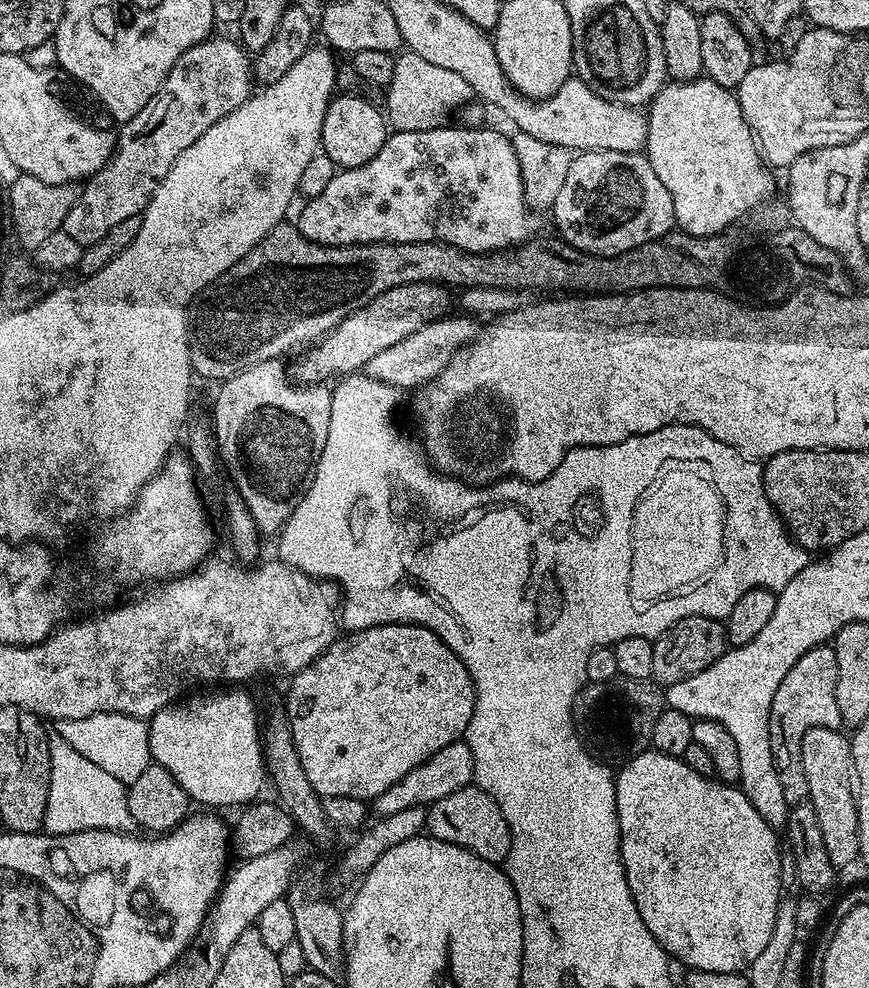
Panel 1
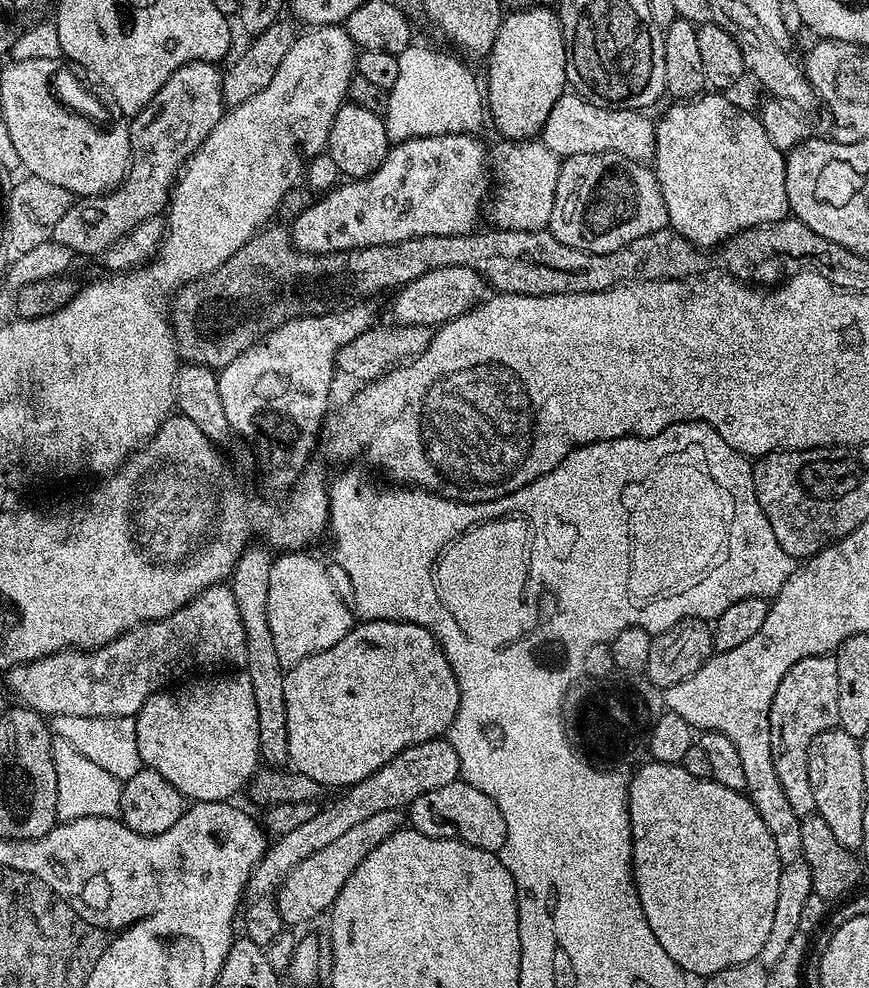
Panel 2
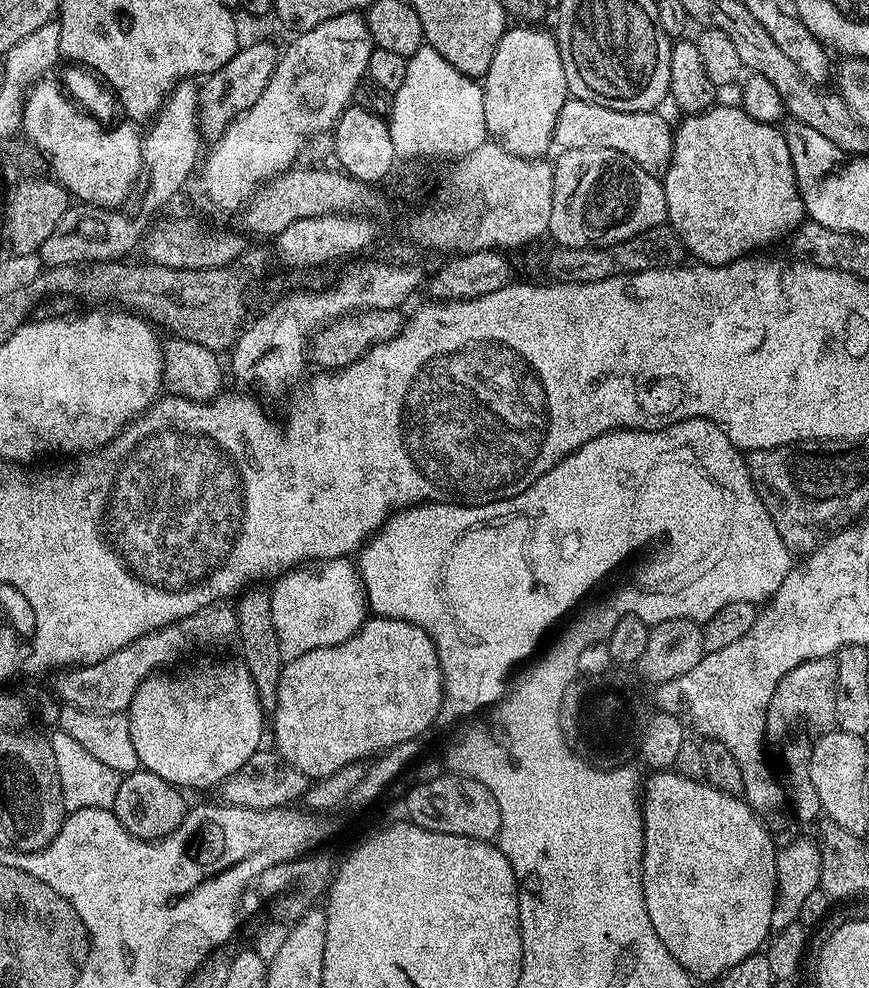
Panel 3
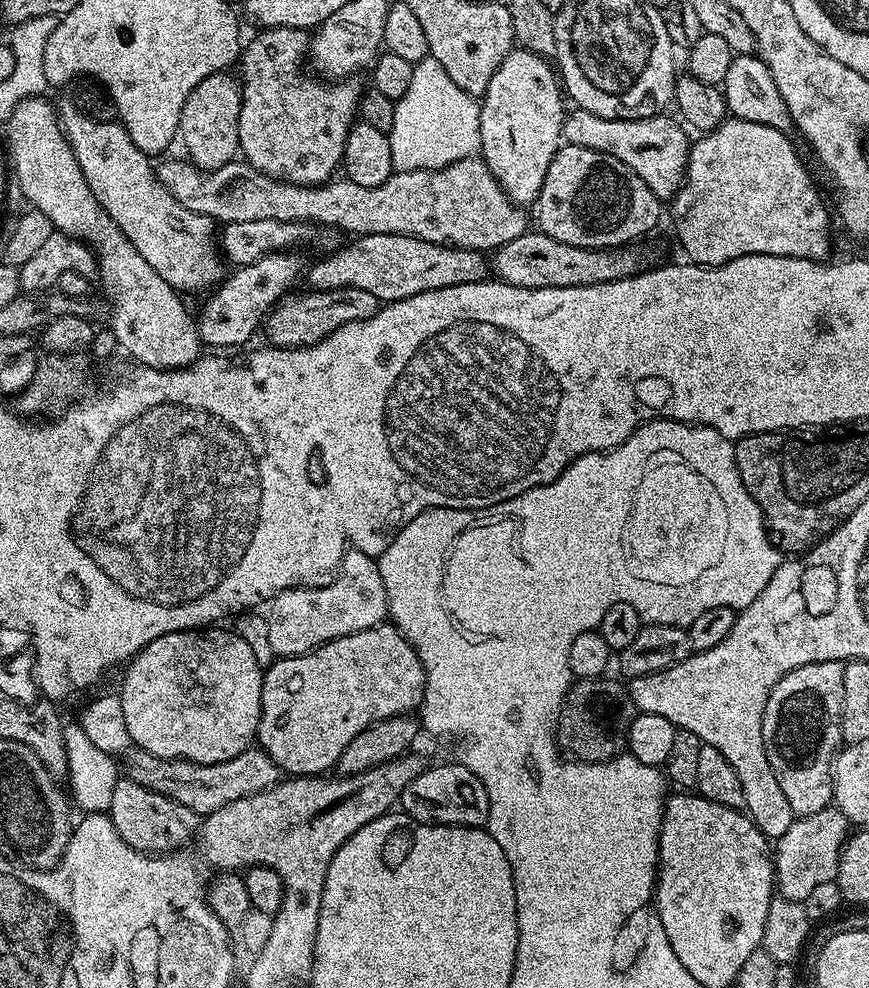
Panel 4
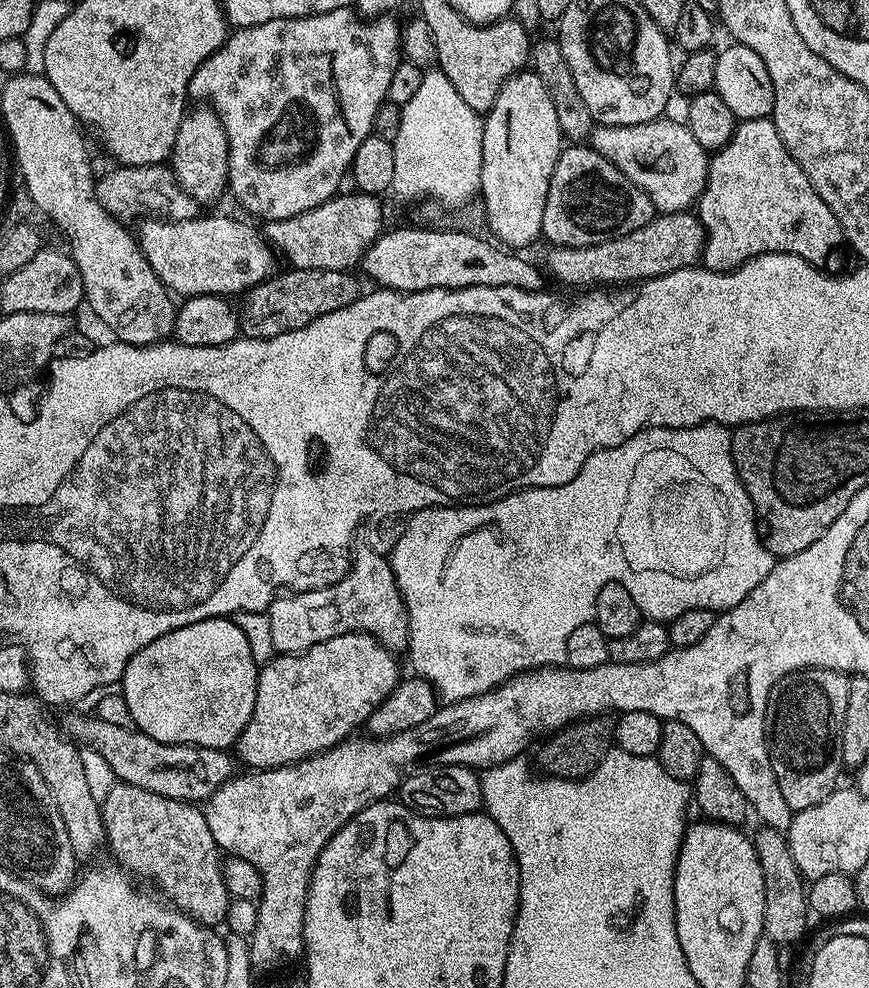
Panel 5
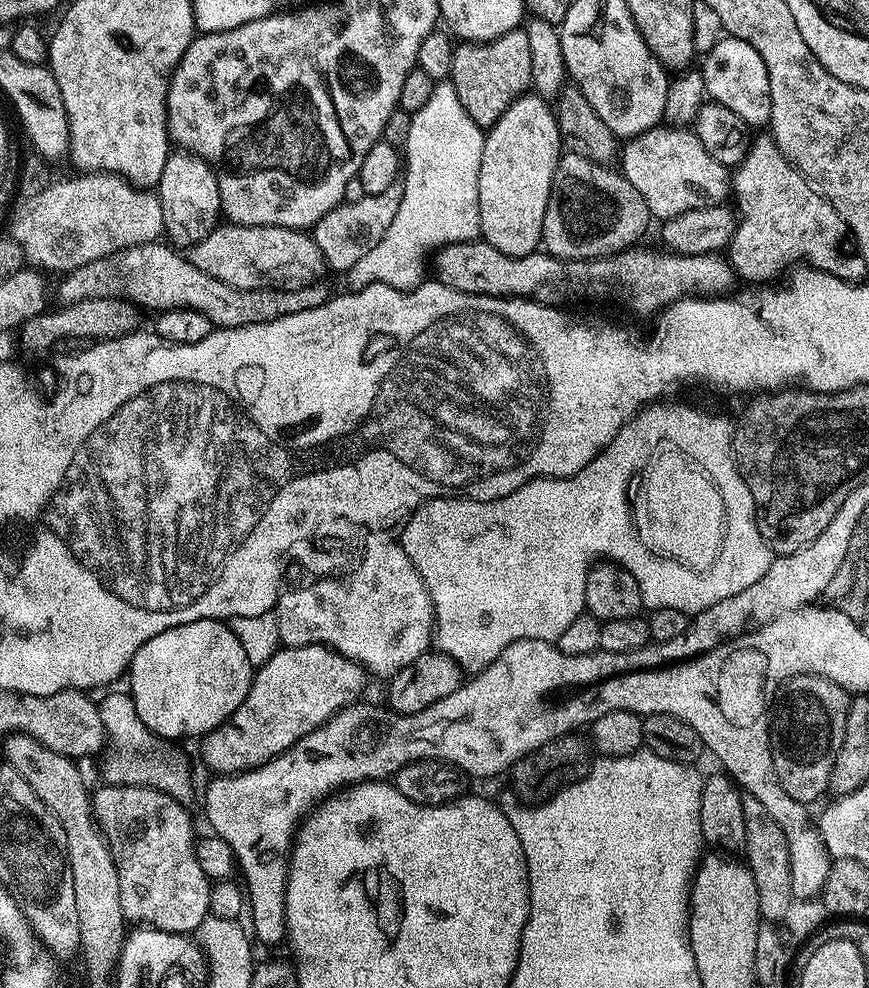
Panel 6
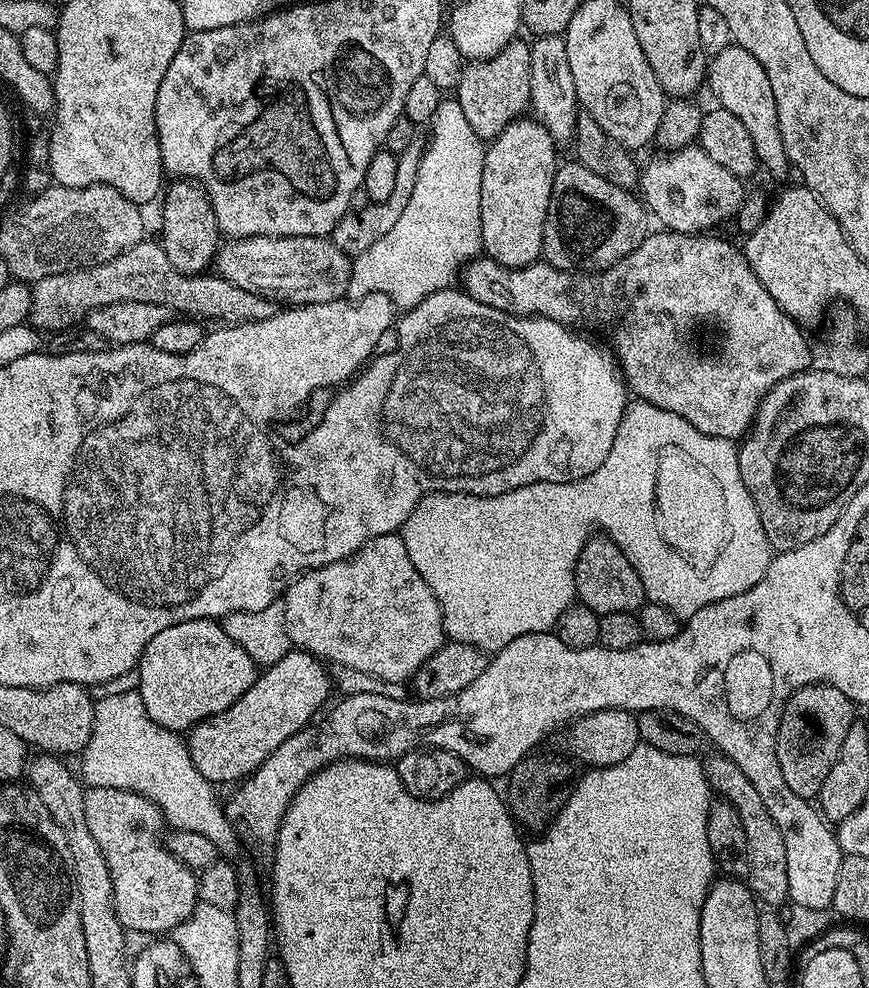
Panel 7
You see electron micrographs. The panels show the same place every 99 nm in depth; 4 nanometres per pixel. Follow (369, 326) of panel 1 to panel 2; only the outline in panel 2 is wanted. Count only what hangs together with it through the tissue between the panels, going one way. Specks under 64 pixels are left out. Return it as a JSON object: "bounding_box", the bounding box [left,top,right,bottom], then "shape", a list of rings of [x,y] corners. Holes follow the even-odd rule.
{"bounding_box":[392,266,489,329],"shape":[[[442,266],[442,270],[430,270],[422,274],[422,278],[414,278],[393,295],[396,296],[392,300],[392,316],[396,319],[393,321],[400,326],[413,324],[431,329],[456,316],[465,316],[489,295],[488,281],[480,273],[470,270],[470,266]]]}

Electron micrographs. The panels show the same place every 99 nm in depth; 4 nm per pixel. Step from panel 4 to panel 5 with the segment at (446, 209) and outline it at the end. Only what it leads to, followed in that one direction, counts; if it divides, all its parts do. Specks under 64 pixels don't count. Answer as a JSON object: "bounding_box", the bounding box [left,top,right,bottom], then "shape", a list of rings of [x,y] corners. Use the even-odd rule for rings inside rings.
{"bounding_box":[96,164,198,222],"shape":[[[152,164],[148,168],[130,168],[127,166],[113,167],[113,172],[102,175],[96,181],[96,194],[102,206],[110,215],[119,218],[124,222],[131,222],[135,216],[139,218],[163,218],[165,220],[194,220],[198,215],[198,201],[191,196],[172,173],[171,167],[164,164]]]}

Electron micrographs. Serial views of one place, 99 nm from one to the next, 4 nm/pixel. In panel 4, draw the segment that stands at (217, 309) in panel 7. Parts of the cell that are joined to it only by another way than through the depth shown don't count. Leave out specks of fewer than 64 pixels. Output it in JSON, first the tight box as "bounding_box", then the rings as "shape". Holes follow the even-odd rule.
{"bounding_box":[266,288,382,348],"shape":[[[331,288],[330,290],[303,290],[295,296],[289,294],[268,313],[266,317],[266,332],[268,328],[269,345],[278,348],[306,348],[309,344],[317,344],[319,340],[324,340],[334,330],[346,326],[350,322],[358,322],[370,318],[382,306],[382,301],[374,298],[374,294],[369,294],[367,290],[357,288]]]}

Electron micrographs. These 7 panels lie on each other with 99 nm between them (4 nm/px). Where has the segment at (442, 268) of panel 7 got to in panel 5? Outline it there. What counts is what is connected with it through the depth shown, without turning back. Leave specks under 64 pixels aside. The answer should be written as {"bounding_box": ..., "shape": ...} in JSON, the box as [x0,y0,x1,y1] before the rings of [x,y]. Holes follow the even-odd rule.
{"bounding_box":[391,70,484,204],"shape":[[[439,70],[425,71],[422,86],[418,86],[414,98],[400,110],[402,126],[398,126],[398,138],[392,141],[394,150],[394,182],[391,191],[404,200],[424,200],[429,196],[440,204],[464,204],[480,191],[482,174],[482,134],[484,126],[481,117],[458,95],[450,78]]]}

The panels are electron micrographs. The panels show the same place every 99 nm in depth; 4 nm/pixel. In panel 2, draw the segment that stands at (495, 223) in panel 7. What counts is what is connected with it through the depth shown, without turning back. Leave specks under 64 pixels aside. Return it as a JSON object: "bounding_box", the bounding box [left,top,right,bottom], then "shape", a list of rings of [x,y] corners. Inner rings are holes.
{"bounding_box":[486,6,568,140],"shape":[[[529,6],[519,10],[512,10],[501,19],[498,38],[494,42],[492,51],[487,57],[488,88],[486,84],[486,108],[496,119],[496,128],[505,140],[530,140],[541,135],[546,118],[558,102],[558,98],[565,95],[568,75],[566,62],[568,51],[564,45],[564,31],[560,29],[560,18],[555,11],[548,8]]]}

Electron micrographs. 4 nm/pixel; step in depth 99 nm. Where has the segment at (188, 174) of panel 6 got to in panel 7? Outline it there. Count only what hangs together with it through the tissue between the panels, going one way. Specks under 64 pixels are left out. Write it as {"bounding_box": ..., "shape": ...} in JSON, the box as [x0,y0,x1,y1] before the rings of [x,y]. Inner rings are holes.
{"bounding_box":[158,178,222,276],"shape":[[[176,178],[163,189],[163,200],[164,225],[160,228],[158,240],[164,245],[170,266],[191,276],[207,273],[213,267],[216,249],[222,243],[222,233],[214,218],[214,206],[206,190],[191,180]]]}

